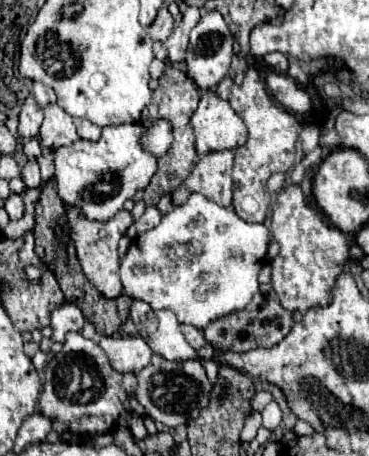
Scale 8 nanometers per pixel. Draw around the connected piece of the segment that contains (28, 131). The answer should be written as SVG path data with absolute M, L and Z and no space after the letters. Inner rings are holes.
M28 96L22 104L20 110L20 124L18 124L18 132L22 138L34 138L40 132L44 120L44 110L36 104L34 96Z

